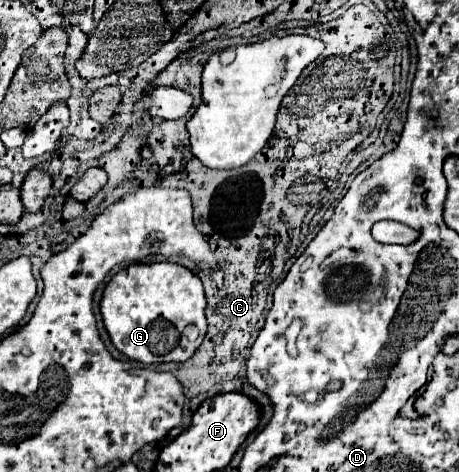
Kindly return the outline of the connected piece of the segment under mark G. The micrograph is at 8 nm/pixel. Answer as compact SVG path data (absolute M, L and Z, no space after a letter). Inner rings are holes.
M132 263L108 281L100 301L100 313L112 345L142 363L180 363L190 359L206 335L204 309L202 281L190 269L176 263ZM188 325L198 327L196 341L184 335Z

